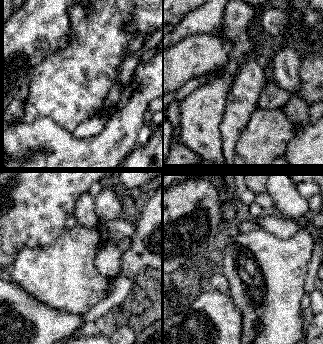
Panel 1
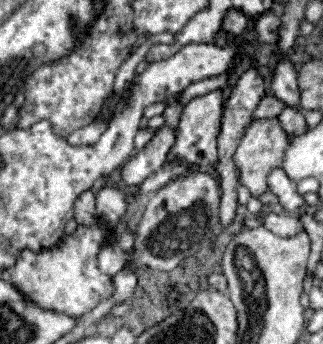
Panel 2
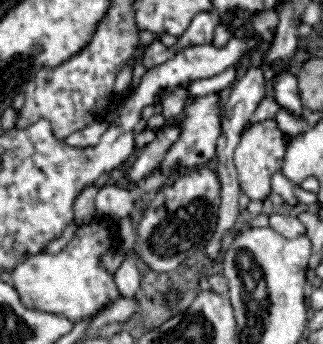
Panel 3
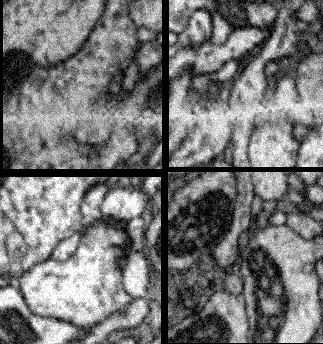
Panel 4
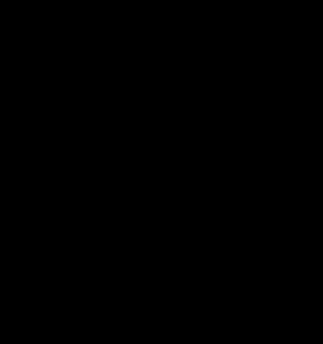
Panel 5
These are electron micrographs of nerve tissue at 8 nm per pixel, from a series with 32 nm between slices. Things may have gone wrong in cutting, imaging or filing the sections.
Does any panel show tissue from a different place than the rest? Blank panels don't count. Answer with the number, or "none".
none

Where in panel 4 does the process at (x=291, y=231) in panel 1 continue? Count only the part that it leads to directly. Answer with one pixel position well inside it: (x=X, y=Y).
(x=309, y=229)

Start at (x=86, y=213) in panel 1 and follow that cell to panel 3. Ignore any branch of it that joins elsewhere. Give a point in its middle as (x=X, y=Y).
(x=84, y=207)

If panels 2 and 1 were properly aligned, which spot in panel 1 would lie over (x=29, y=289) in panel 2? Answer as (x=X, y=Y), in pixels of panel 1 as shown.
(x=28, y=289)

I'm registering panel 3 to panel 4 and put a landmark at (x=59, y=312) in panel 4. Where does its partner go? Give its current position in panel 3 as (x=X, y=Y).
(x=52, y=308)

